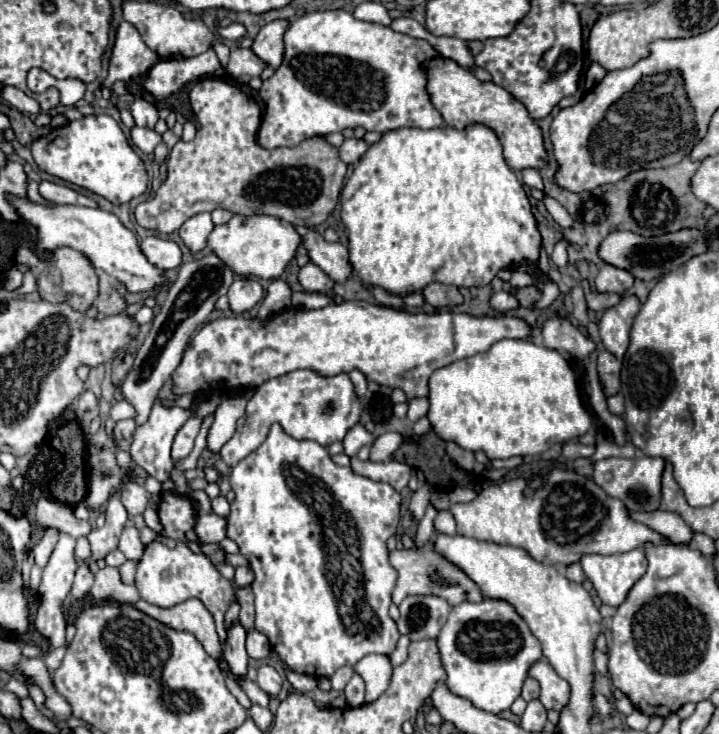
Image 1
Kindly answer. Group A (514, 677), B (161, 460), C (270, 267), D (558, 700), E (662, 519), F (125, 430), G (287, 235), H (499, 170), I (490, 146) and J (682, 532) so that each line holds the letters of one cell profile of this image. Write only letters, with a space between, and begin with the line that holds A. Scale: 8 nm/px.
A
B
C G
D
E J
F
H I

